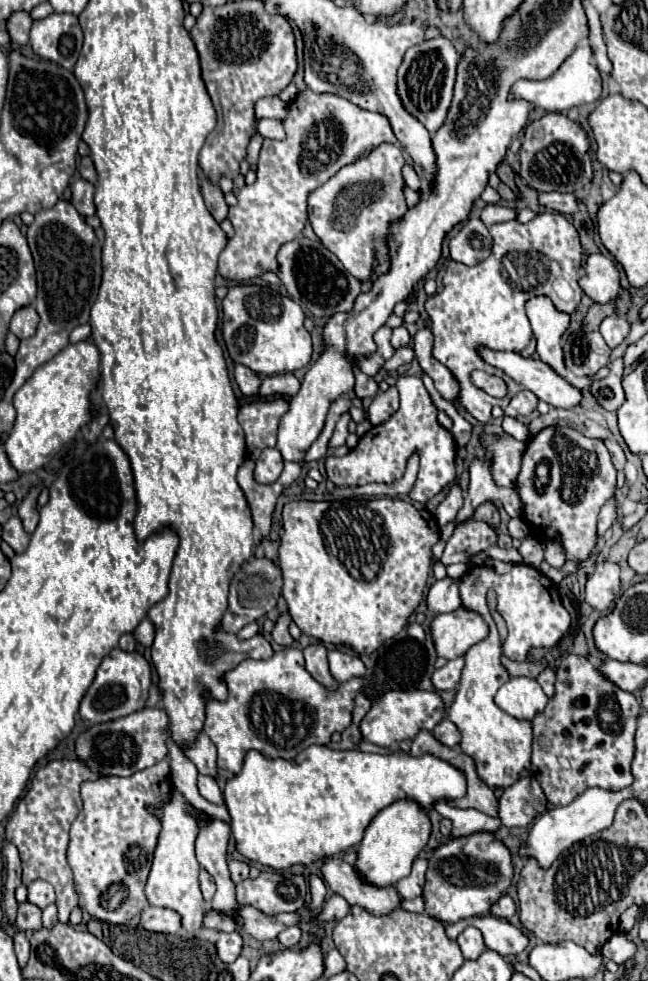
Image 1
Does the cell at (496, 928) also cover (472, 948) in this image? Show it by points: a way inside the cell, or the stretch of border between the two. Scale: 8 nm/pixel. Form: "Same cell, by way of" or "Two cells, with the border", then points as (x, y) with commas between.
Two cells, with the border (456, 940), (457, 937), (467, 927), (473, 926), (476, 927), (479, 931), (481, 931), (486, 949)

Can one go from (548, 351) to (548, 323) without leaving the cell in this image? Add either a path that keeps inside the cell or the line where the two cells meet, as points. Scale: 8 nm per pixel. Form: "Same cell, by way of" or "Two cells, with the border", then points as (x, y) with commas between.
Same cell, by way of (543, 338)

